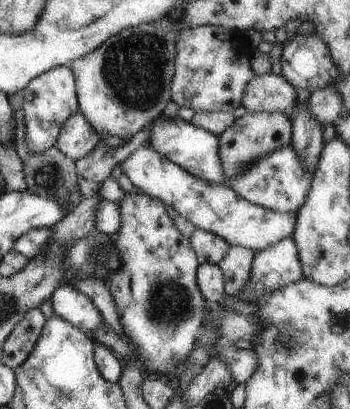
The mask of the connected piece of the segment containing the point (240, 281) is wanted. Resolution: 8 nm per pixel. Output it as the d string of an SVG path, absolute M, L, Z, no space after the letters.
M229 246L225 257L217 264L223 275L225 296L235 297L243 291L249 279L249 269L254 255L252 249Z

